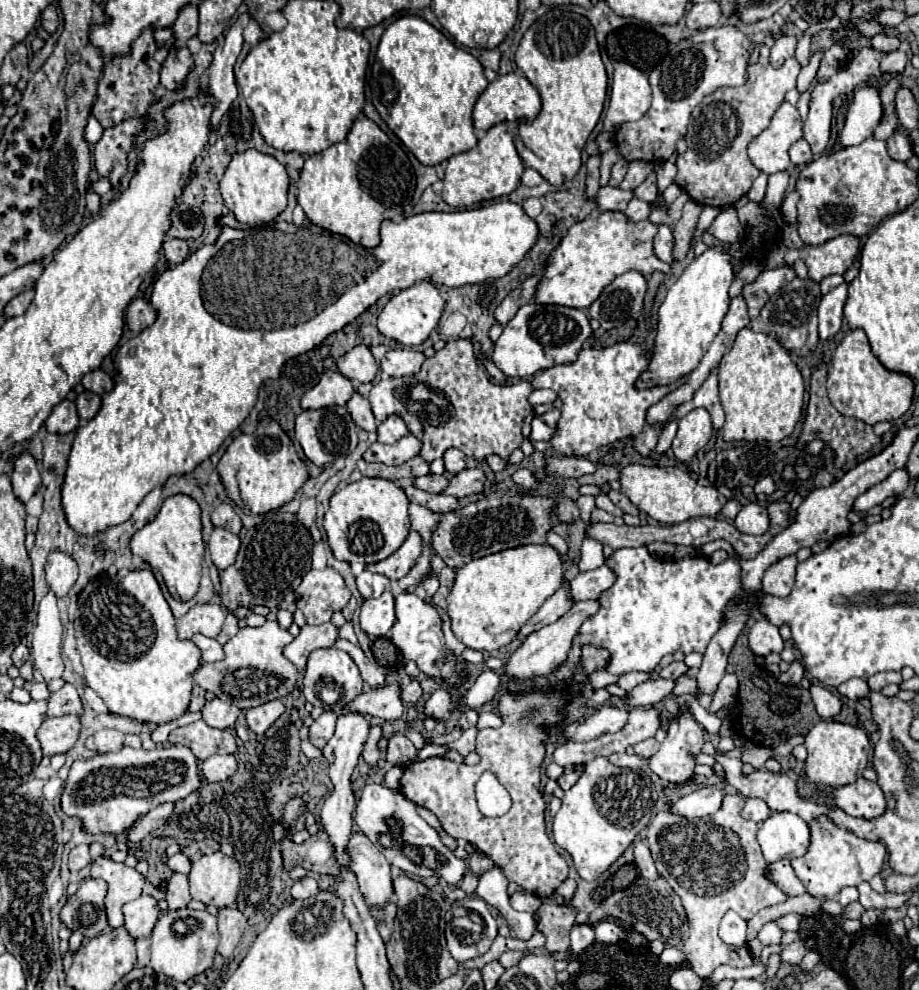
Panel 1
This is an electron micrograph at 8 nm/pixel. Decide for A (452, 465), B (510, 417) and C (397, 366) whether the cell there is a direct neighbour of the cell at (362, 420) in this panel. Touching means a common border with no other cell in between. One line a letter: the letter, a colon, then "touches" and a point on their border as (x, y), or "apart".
A: apart
B: touches (372, 410)
C: apart

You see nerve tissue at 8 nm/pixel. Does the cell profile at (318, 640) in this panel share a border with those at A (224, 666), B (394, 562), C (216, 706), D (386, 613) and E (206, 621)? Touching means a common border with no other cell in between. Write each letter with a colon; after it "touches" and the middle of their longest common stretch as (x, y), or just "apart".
A: touches (288, 658)
B: apart
C: apart
D: apart
E: apart

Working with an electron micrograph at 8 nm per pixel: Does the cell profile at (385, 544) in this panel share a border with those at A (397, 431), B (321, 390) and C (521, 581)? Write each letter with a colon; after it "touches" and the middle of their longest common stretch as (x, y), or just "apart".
A: apart
B: apart
C: apart

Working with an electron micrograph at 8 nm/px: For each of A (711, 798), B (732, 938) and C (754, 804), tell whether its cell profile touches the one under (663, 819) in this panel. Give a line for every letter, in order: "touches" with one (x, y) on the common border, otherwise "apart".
A: touches (697, 818)
B: touches (719, 927)
C: touches (745, 817)

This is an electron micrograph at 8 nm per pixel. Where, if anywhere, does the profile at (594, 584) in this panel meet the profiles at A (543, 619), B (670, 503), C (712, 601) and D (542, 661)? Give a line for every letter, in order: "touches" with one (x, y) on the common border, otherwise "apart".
A: touches (569, 594)
B: apart
C: touches (613, 581)
D: touches (586, 599)

